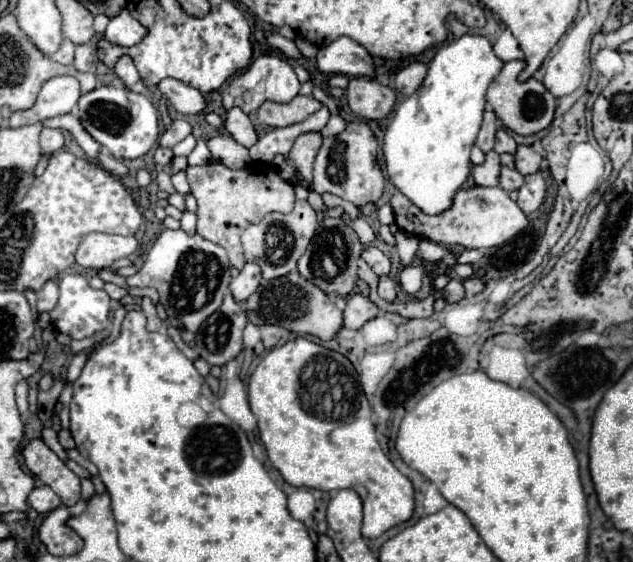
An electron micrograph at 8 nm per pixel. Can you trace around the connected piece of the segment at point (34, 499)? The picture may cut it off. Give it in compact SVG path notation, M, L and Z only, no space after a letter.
M37 486L29 494L29 504L39 514L47 514L47 512L51 512L51 510L55 510L55 508L61 506L61 498L49 486Z

